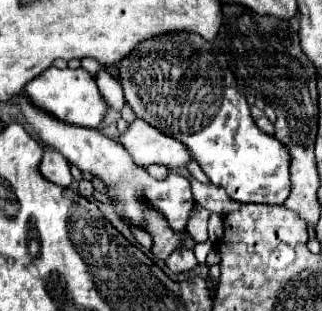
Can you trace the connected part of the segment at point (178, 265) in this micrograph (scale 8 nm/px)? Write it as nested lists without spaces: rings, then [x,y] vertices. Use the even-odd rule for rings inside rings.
[[[179,248],[177,252],[169,254],[169,258],[165,260],[165,264],[167,264],[167,268],[171,272],[187,272],[187,270],[191,270],[191,268],[197,266],[197,260],[195,260],[193,250]]]

